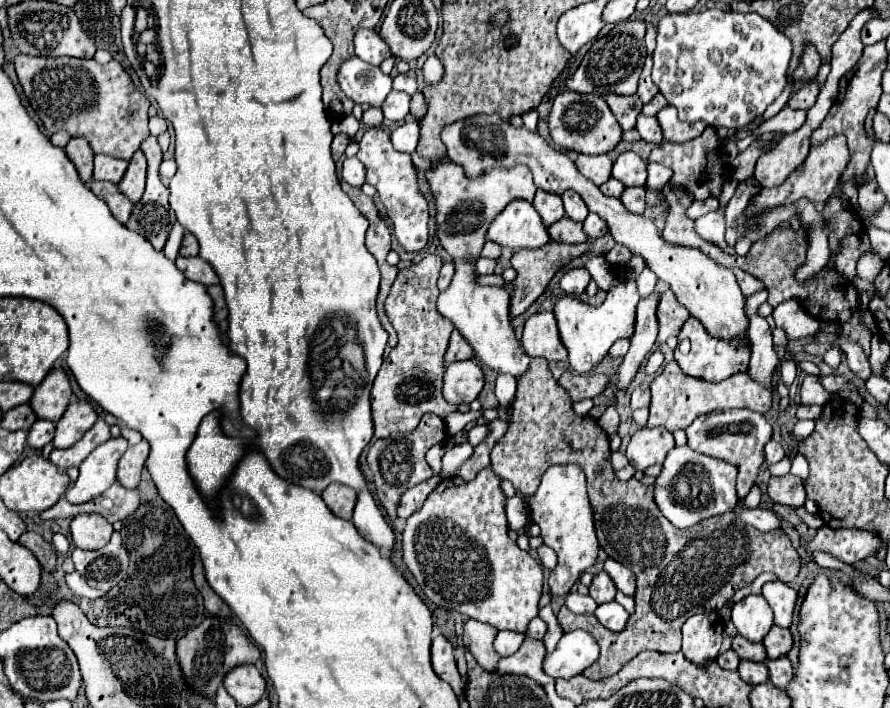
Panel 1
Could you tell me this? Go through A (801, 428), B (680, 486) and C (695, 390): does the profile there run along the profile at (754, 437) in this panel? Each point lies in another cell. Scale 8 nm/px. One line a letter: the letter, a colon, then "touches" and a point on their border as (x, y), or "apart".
A: apart
B: touches (721, 459)
C: touches (725, 410)

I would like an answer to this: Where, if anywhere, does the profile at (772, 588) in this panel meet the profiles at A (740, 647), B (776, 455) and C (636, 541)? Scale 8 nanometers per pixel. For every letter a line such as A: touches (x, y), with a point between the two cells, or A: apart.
A: apart
B: apart
C: touches (782, 581)

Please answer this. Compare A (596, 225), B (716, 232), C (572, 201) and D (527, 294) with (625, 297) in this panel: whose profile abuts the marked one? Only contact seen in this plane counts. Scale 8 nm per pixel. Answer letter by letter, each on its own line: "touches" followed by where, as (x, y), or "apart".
A: apart
B: apart
C: apart
D: apart

